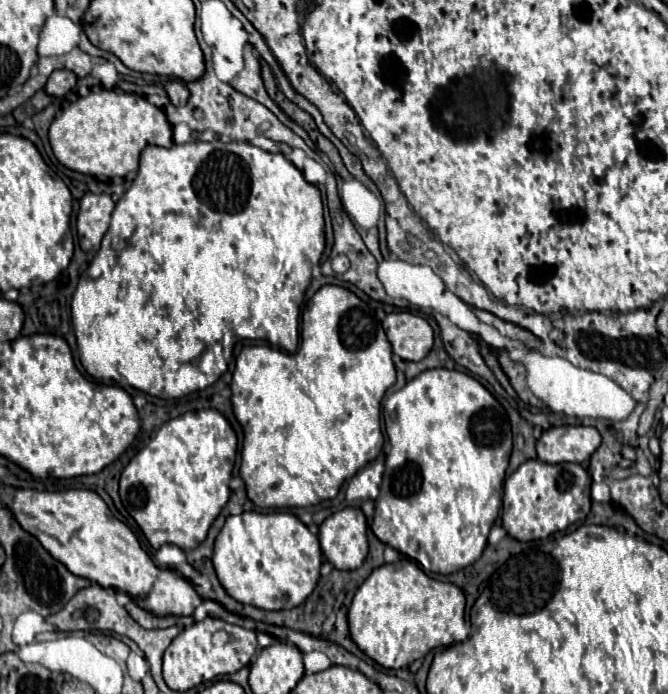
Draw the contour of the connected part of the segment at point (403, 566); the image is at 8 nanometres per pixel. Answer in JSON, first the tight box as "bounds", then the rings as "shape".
{"bounds":[348,560,468,668],"shape":[[[412,560],[384,564],[364,580],[348,610],[350,636],[358,648],[384,668],[404,668],[424,658],[438,646],[450,646],[468,638],[464,620],[464,592],[450,582],[440,582],[422,572]]]}

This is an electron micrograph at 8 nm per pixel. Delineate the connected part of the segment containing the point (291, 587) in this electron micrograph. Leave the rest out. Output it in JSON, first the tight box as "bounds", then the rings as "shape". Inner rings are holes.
{"bounds":[214,512,322,610],"shape":[[[244,512],[240,516],[228,516],[224,528],[220,530],[214,546],[214,568],[220,584],[226,592],[242,602],[256,606],[260,610],[292,610],[300,606],[316,588],[320,578],[322,550],[318,538],[288,512]]]}

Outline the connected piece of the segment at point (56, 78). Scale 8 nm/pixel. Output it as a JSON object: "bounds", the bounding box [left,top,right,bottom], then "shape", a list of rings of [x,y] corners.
{"bounds":[46,70,76,96],"shape":[[[54,70],[46,82],[46,92],[52,96],[64,96],[76,86],[76,74],[72,70]]]}

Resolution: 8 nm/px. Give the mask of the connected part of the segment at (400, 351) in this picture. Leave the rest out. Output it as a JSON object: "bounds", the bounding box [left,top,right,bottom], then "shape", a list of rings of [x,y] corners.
{"bounds":[382,312,434,362],"shape":[[[392,312],[384,318],[382,326],[392,344],[392,352],[406,362],[422,360],[434,344],[434,332],[430,324],[416,314]]]}

